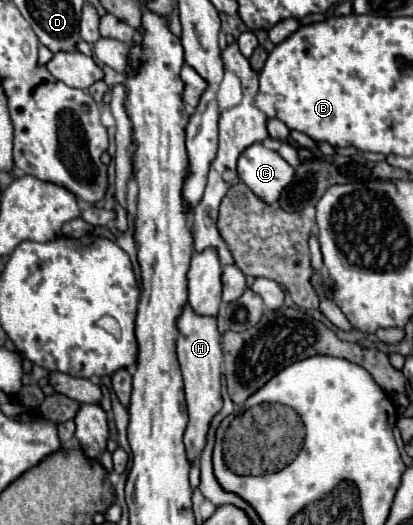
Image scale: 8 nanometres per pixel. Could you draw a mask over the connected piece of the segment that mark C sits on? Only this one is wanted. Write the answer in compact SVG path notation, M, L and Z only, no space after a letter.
M253 143L239 155L237 173L241 181L265 203L275 203L279 199L279 191L283 191L283 187L291 183L291 175L295 175L291 165L263 143Z

